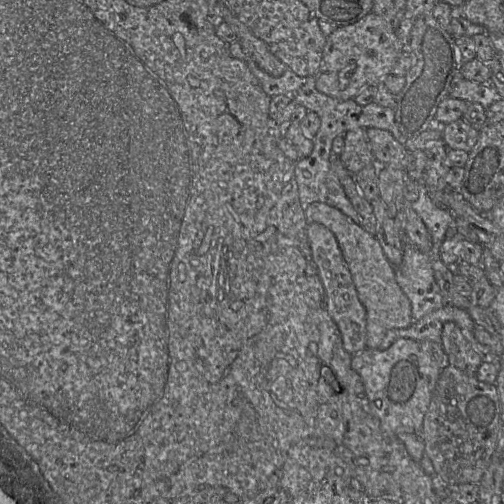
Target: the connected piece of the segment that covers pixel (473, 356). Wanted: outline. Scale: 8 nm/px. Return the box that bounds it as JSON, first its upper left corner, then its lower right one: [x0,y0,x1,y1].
[442,321,484,375]

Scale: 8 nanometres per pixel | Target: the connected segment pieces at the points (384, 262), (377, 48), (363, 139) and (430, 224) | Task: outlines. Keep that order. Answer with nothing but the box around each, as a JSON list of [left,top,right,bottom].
[[305,203,414,349],[314,12,404,100],[340,128,376,175],[410,182,454,253]]

